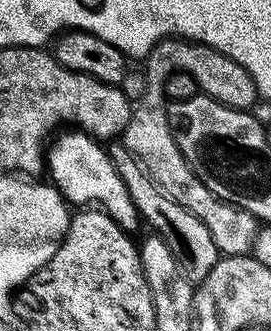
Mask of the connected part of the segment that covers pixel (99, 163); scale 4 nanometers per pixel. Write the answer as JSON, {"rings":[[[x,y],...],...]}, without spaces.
{"rings":[[[70,128],[62,133],[49,143],[48,153],[44,158],[48,174],[50,170],[49,181],[57,186],[67,203],[78,208],[93,204],[105,210],[109,218],[116,220],[121,230],[134,232],[140,226],[138,209],[136,204],[132,204],[132,196],[128,196],[128,188],[124,188],[124,180],[120,180],[120,172],[116,172],[112,164],[109,149],[99,139],[80,129]]]}

